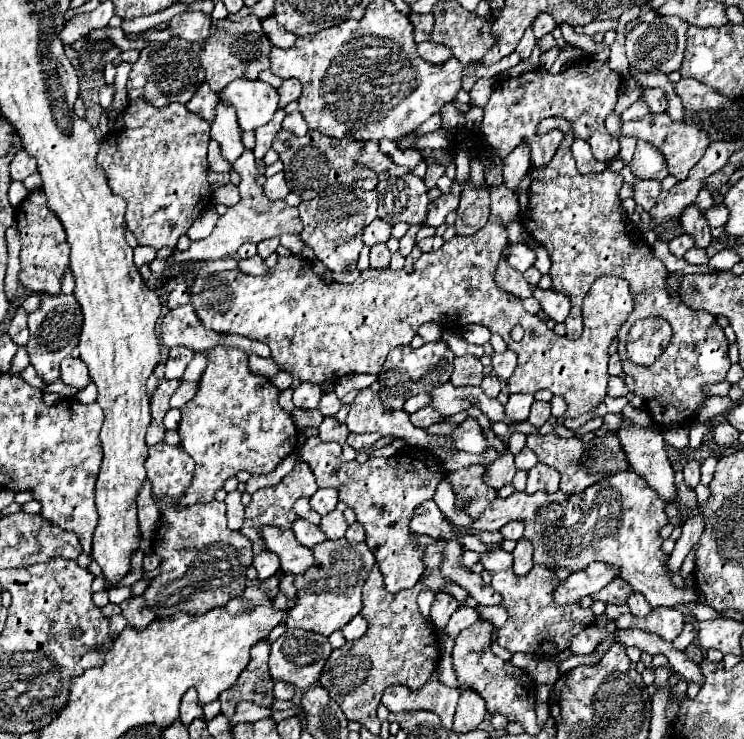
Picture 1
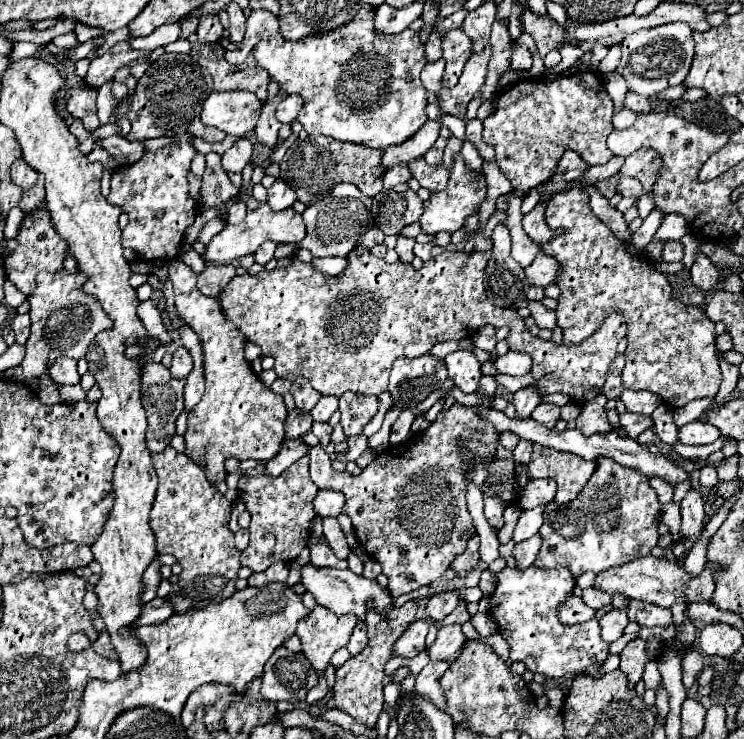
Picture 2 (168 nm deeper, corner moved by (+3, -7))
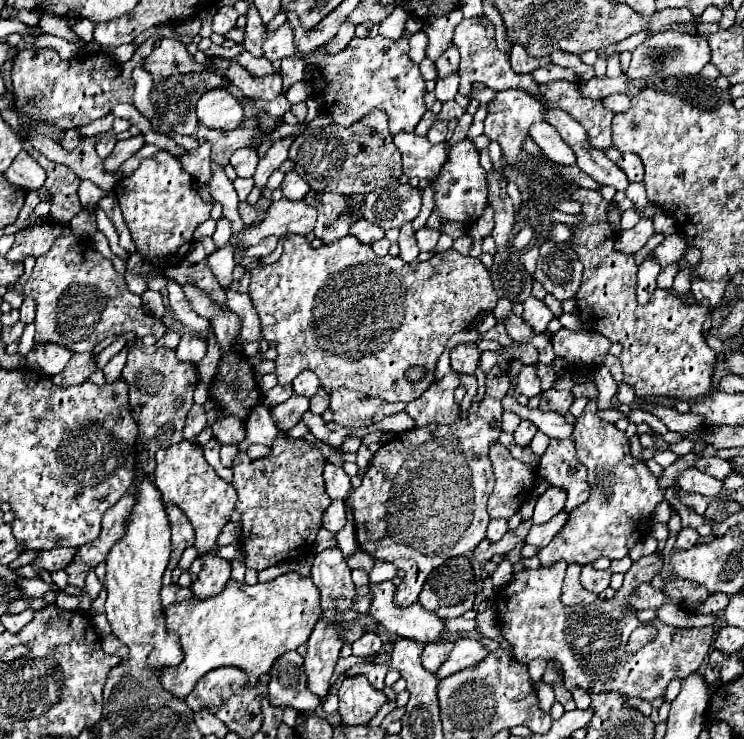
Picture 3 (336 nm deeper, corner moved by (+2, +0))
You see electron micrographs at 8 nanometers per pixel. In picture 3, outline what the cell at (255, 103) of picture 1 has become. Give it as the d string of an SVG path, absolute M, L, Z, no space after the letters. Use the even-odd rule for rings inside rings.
M226 89L206 91L196 105L196 115L204 127L222 131L232 131L244 119L242 105Z

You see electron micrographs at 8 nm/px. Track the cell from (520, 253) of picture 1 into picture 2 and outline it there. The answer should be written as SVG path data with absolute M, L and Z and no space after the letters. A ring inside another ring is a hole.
M539 252L535 256L535 260L527 268L523 268L523 270L525 270L525 278L527 278L529 284L545 288L547 284L555 282L555 274L559 270L559 264L555 262L555 258Z

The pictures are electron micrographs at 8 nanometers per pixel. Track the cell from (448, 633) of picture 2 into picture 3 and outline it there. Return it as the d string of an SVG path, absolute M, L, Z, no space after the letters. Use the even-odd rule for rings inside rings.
M444 639L444 643L436 643L436 645L426 645L424 653L422 653L422 665L430 671L436 673L440 669L440 665L448 659L450 651L452 651L452 639Z

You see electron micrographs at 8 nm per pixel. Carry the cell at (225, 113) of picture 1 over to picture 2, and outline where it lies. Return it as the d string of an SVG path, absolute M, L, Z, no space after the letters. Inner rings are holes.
M239 138L225 154L223 154L223 170L225 172L241 172L245 164L251 160L251 142L247 138Z

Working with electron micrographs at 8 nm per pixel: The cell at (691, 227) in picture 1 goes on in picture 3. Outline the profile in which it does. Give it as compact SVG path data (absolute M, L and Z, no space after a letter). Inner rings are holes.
M696 279L692 283L692 295L698 303L706 303L708 307L716 307L724 301L726 283L728 283L728 279L720 279L720 281L712 281L712 283Z

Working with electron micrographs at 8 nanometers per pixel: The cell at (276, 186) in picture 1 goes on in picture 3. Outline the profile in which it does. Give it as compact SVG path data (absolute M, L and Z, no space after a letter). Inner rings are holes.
M290 171L290 173L286 173L280 189L284 191L284 197L288 197L290 201L300 201L310 191L310 185L296 171Z

